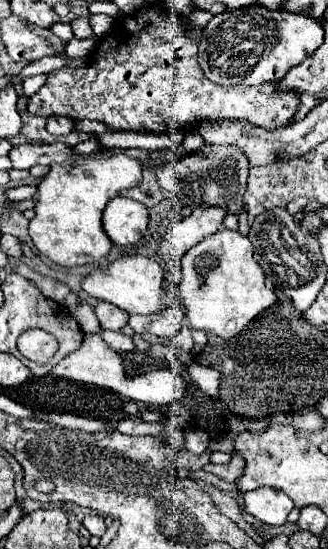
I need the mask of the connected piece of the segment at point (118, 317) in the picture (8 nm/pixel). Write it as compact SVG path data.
M103 300L97 302L95 316L99 318L101 328L105 328L105 330L121 330L127 324L127 318L129 318L127 312L123 312L121 308L117 308L113 304L107 304Z

